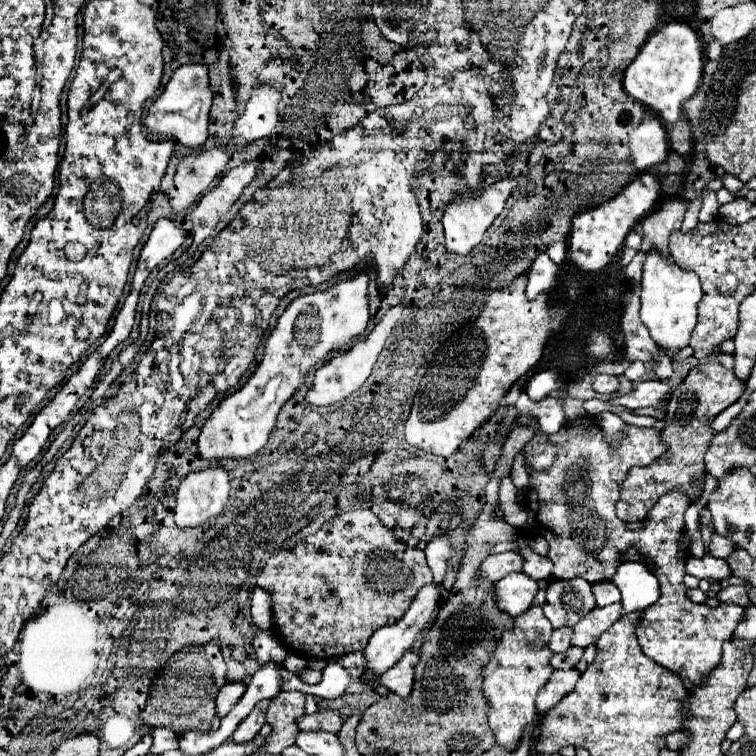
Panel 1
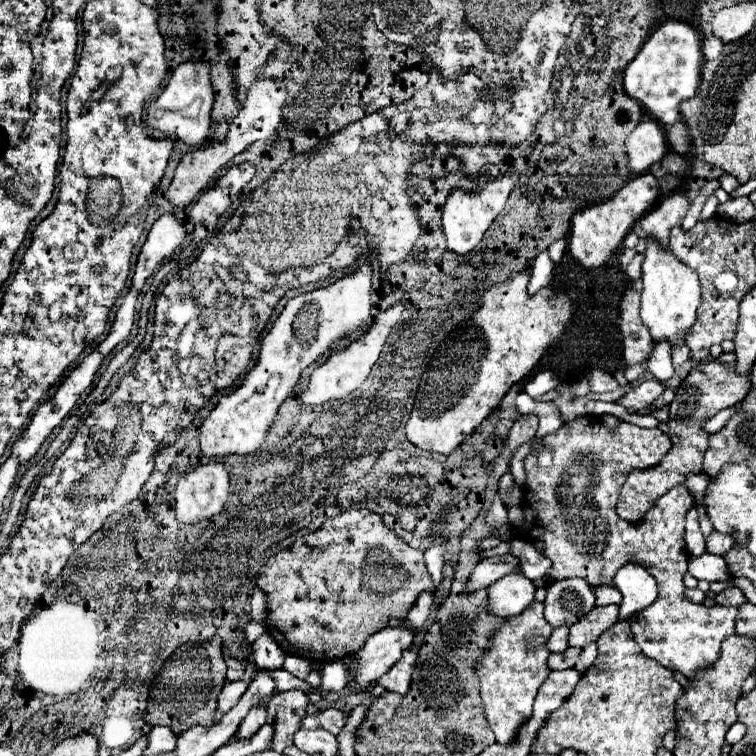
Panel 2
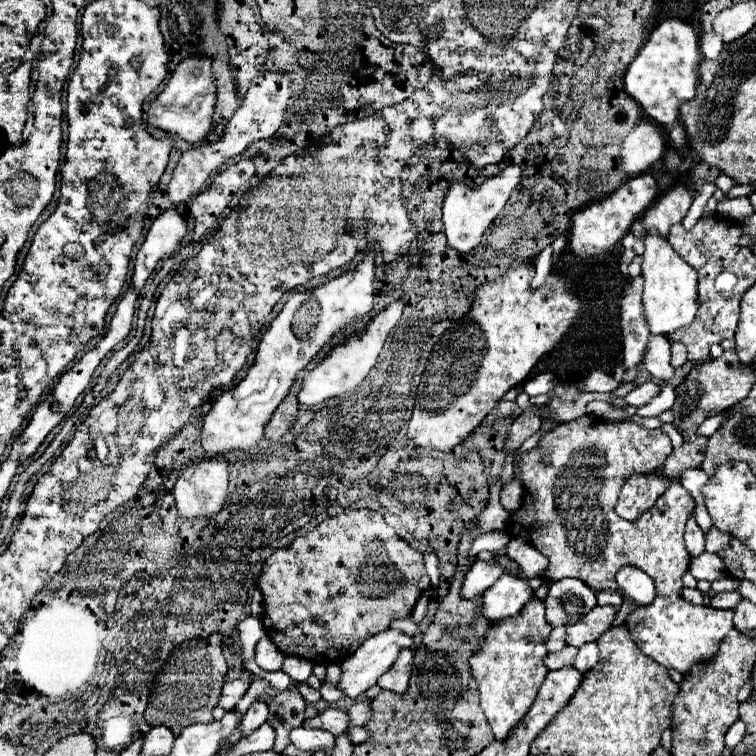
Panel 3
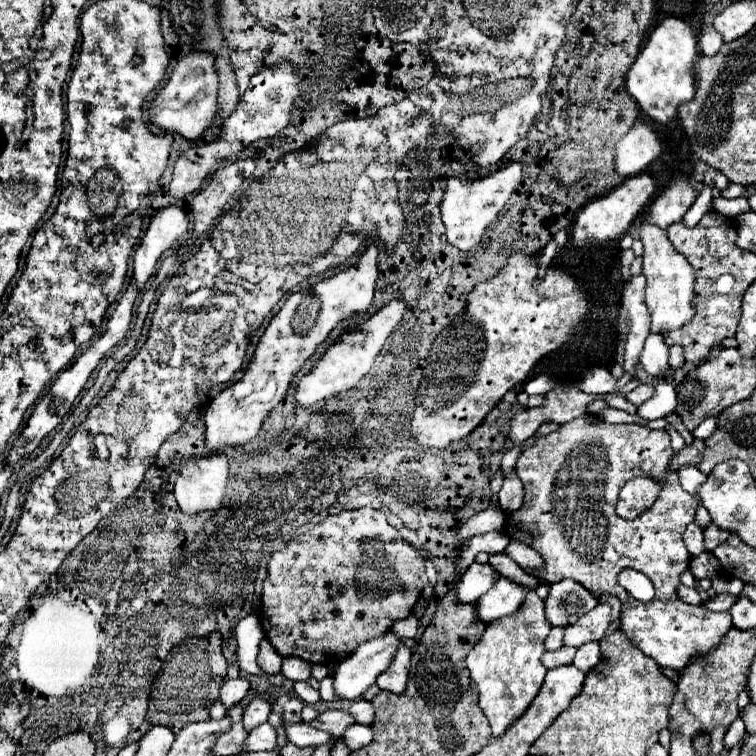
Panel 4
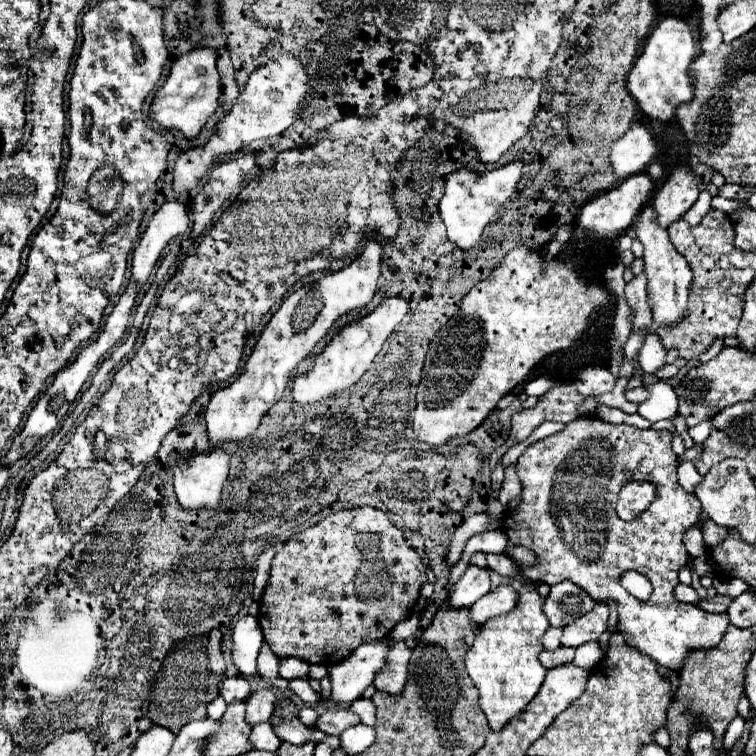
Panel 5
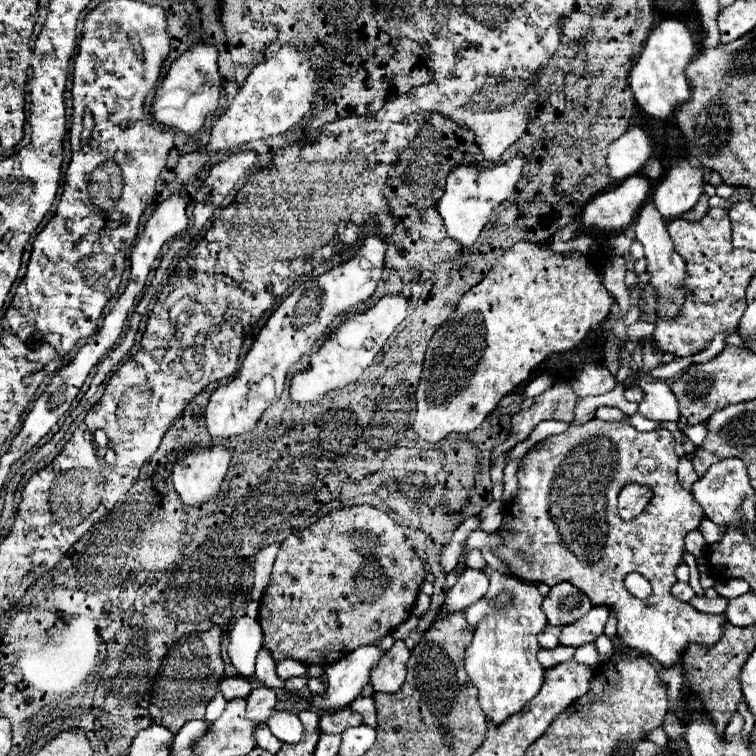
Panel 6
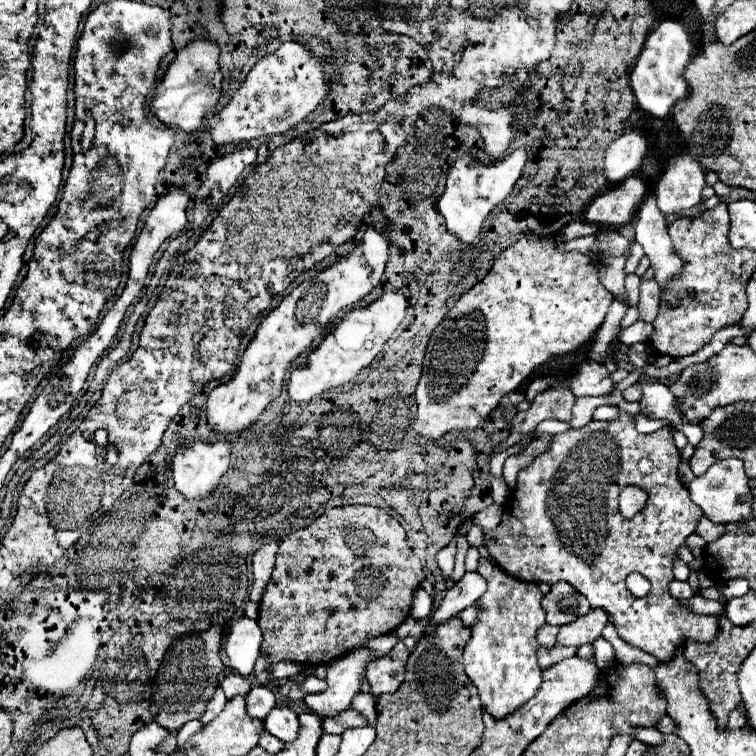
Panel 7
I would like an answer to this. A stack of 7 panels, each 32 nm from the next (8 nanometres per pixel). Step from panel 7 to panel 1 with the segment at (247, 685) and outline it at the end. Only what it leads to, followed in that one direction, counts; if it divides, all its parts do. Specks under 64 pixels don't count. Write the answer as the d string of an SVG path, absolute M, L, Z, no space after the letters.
M228 682L228 684L224 684L224 688L216 696L216 714L218 714L218 718L224 718L234 708L234 704L240 700L244 690L246 690L244 682Z

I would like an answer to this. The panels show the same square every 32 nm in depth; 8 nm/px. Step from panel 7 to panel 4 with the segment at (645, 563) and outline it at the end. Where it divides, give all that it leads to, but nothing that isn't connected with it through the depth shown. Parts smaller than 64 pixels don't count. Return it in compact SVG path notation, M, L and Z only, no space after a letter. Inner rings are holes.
M592 414L562 424L556 432L540 436L532 448L520 454L516 462L516 472L524 484L524 504L520 510L508 514L506 534L514 540L532 546L536 552L542 554L546 564L542 570L534 572L536 578L546 580L550 584L560 582L564 578L572 578L592 590L594 596L618 596L624 608L620 628L634 642L634 646L638 646L646 656L654 658L662 668L682 672L692 660L696 660L698 656L706 656L708 652L714 652L718 648L720 640L732 628L732 616L730 612L710 612L704 606L686 604L676 594L676 588L680 586L680 576L690 564L690 554L684 546L682 534L686 530L686 524L694 520L698 500L680 486L678 474L668 472L668 460L672 458L672 454L674 450L670 446L670 436L664 430L650 430L638 424L608 424ZM570 472L582 474L574 476L574 480L570 482ZM634 476L650 476L660 480L664 486L652 508L646 510L634 522L628 522L622 520L614 512L614 508L622 484L626 484ZM622 568L636 568L654 582L656 596L652 598L652 602L636 604L636 600L632 600L624 592L624 588L616 580Z

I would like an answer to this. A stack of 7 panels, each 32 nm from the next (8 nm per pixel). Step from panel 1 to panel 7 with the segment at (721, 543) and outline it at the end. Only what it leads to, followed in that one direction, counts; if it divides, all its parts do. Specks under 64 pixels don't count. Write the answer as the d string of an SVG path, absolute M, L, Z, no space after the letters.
M702 516L696 532L698 532L706 542L714 542L714 540L718 540L718 538L724 534L724 526L712 524L712 520L708 520L706 516Z

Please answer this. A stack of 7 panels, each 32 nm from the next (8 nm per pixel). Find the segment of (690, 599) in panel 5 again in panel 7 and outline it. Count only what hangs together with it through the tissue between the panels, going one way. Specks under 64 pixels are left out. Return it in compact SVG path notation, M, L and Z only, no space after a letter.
M674 580L674 582L670 584L670 594L672 594L674 598L678 598L678 600L688 600L688 598L694 596L694 590L690 588L688 582L678 582L678 580Z

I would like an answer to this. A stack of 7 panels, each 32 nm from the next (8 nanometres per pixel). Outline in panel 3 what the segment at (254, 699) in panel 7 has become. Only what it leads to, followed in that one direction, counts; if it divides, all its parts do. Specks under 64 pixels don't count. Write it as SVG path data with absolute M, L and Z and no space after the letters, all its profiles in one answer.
M264 702L252 704L250 712L242 720L242 736L250 736L256 728L260 728L268 718L268 706Z

